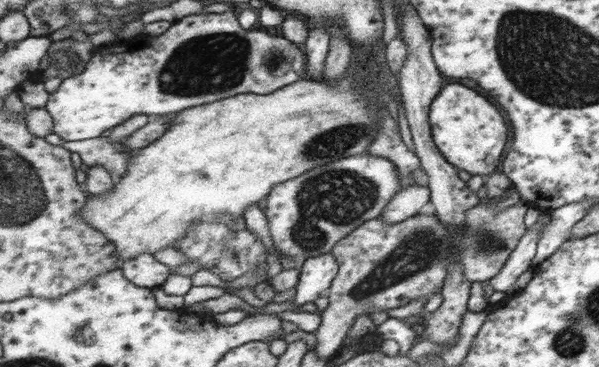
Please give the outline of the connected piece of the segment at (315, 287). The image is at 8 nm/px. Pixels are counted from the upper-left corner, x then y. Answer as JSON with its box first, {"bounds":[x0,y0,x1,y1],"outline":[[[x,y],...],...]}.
{"bounds":[292,252,338,306],"outline":[[[331,252],[302,260],[299,280],[295,285],[296,294],[292,301],[300,306],[314,303],[318,297],[327,295],[338,268],[338,262]]]}

